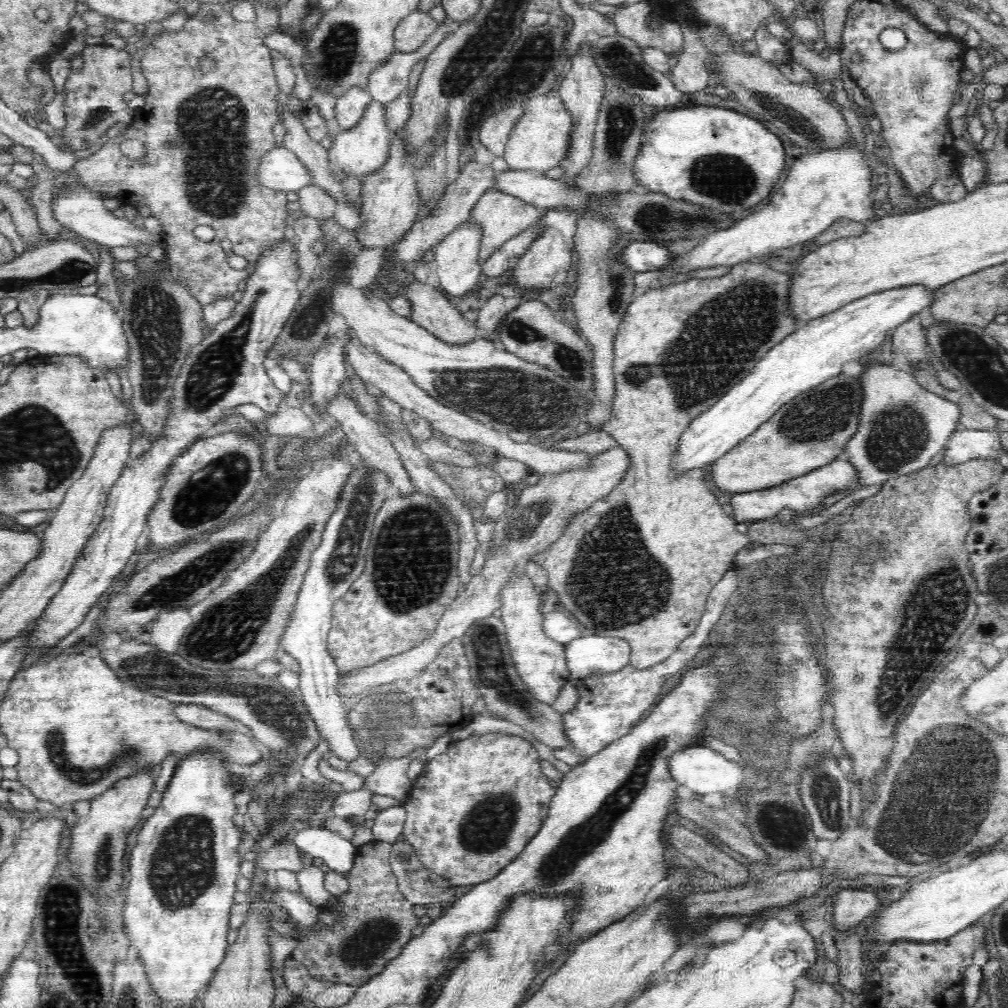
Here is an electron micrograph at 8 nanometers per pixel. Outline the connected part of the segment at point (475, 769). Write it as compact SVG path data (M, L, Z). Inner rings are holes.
M475 733L466 740L452 742L448 751L430 761L414 780L403 805L407 819L401 838L413 846L427 869L453 886L474 887L495 878L525 849L548 816L556 785L542 773L540 760L530 742L513 734Z

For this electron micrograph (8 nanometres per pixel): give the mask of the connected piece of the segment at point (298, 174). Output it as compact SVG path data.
M274 147L259 160L258 182L272 191L300 190L311 184L309 170L286 147Z

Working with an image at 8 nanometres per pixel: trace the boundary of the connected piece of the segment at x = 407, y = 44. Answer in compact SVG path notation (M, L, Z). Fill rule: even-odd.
M416 9L400 21L394 29L395 51L413 53L418 50L438 28L430 13Z

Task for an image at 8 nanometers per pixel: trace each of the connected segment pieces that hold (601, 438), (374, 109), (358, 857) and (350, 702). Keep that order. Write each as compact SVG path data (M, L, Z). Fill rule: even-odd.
M606 431L584 432L575 439L558 439L552 448L584 452L590 456L602 454L619 444Z
M370 101L361 121L350 130L341 130L333 139L332 147L328 151L330 171L340 182L346 177L364 177L365 174L376 172L387 161L391 134L386 128L384 104Z
M370 841L357 848L353 867L346 878L349 889L337 896L336 903L342 906L340 919L332 926L321 925L316 930L303 935L290 956L300 961L310 976L327 982L346 982L354 986L362 986L372 976L380 974L390 960L402 952L402 949L413 939L412 930L418 926L418 916L414 913L414 905L406 900L401 893L398 879L394 875L390 864L390 852L392 843L382 841Z
M459 638L442 646L438 658L418 676L376 685L361 699L342 696L342 706L348 710L349 726L366 758L398 760L418 748L429 749L438 738L450 736L470 722L474 717L472 705L478 697L479 690L471 681L469 662Z

